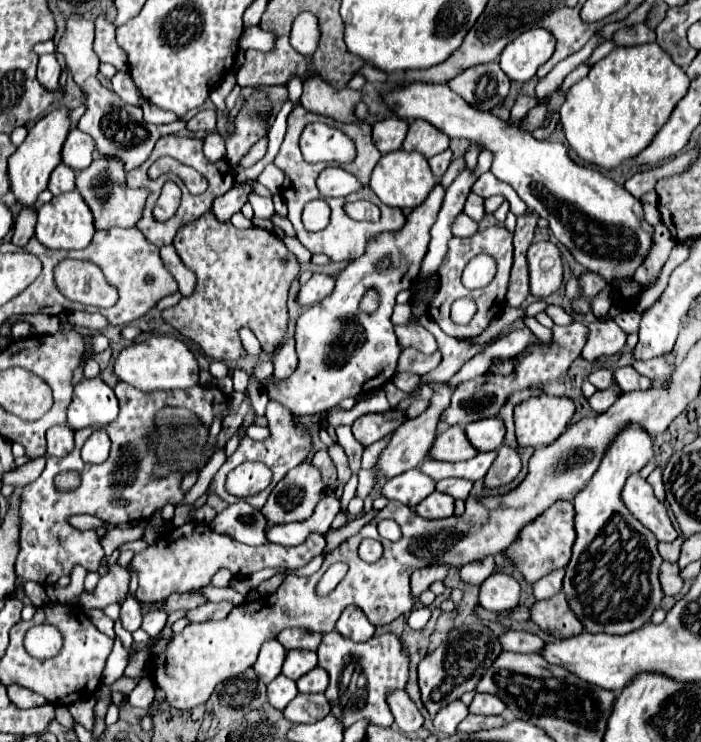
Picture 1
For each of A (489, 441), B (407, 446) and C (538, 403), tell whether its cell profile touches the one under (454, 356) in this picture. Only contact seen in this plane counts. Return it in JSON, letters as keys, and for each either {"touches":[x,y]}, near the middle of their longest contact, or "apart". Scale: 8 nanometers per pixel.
{"A":"apart","B":{"touches":[438,382]},"C":"apart"}

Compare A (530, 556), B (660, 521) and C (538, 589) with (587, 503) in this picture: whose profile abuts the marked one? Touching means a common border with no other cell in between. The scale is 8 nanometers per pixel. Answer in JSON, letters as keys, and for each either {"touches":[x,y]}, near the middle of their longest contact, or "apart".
{"A":{"touches":[575,533]},"B":{"touches":[631,512]},"C":{"touches":[563,579]}}

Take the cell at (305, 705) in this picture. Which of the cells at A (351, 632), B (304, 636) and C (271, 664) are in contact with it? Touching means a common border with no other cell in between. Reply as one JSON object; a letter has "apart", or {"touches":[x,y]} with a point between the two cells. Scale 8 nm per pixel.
{"A":"apart","B":"apart","C":"apart"}

